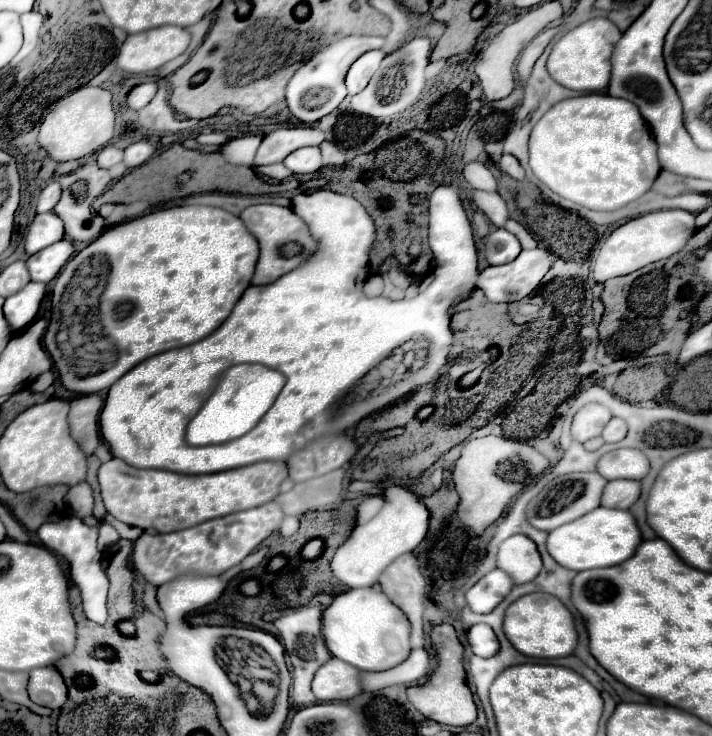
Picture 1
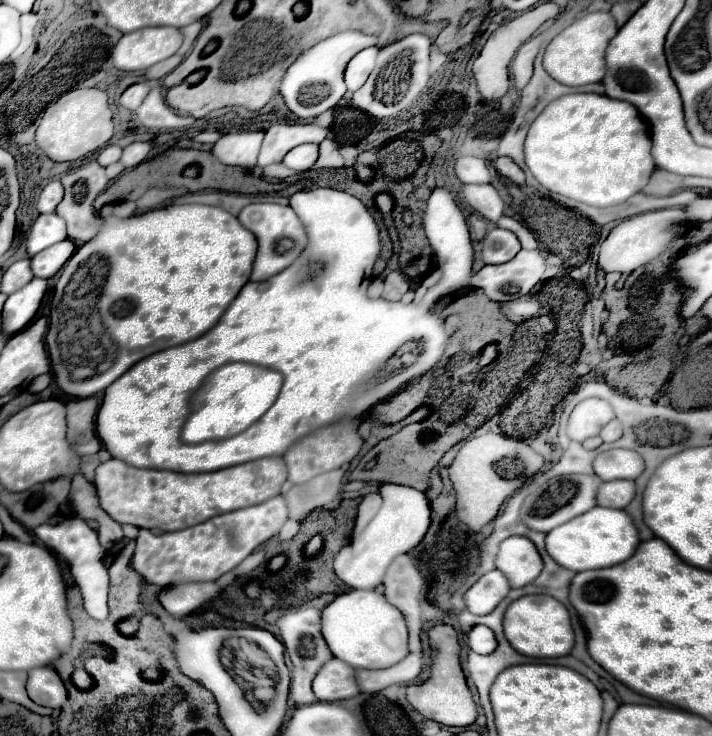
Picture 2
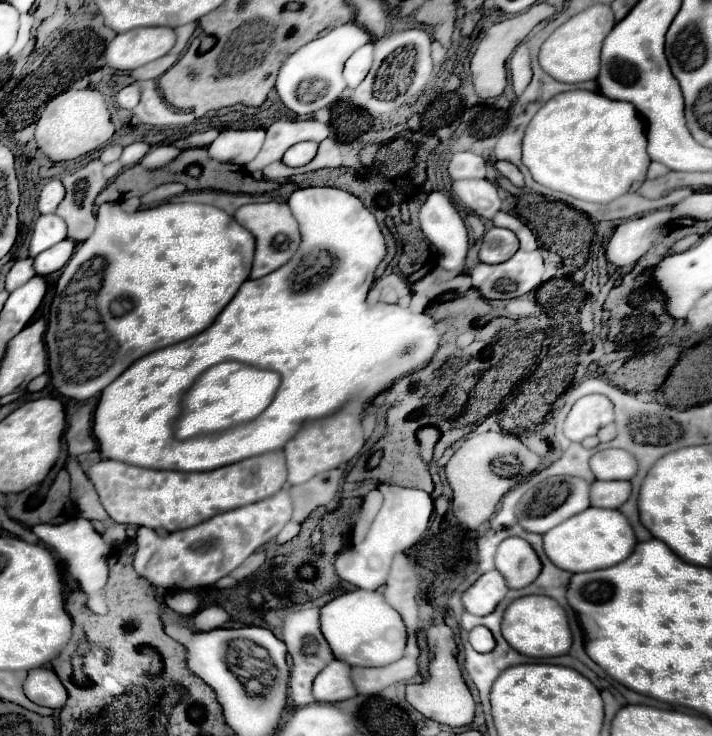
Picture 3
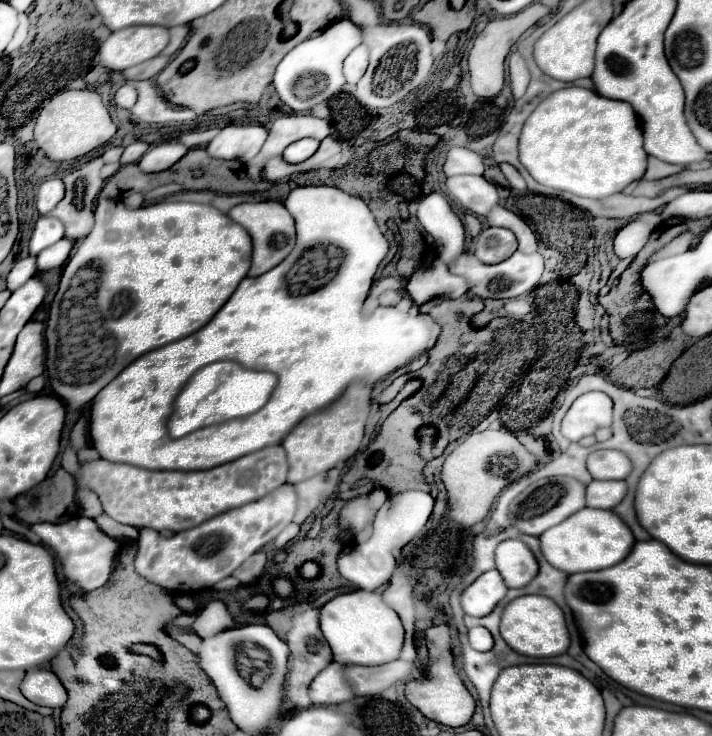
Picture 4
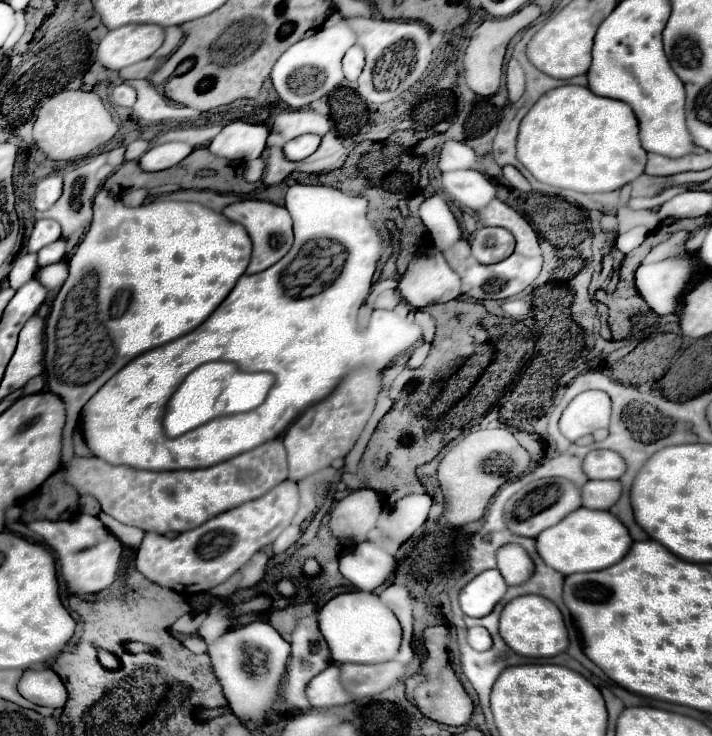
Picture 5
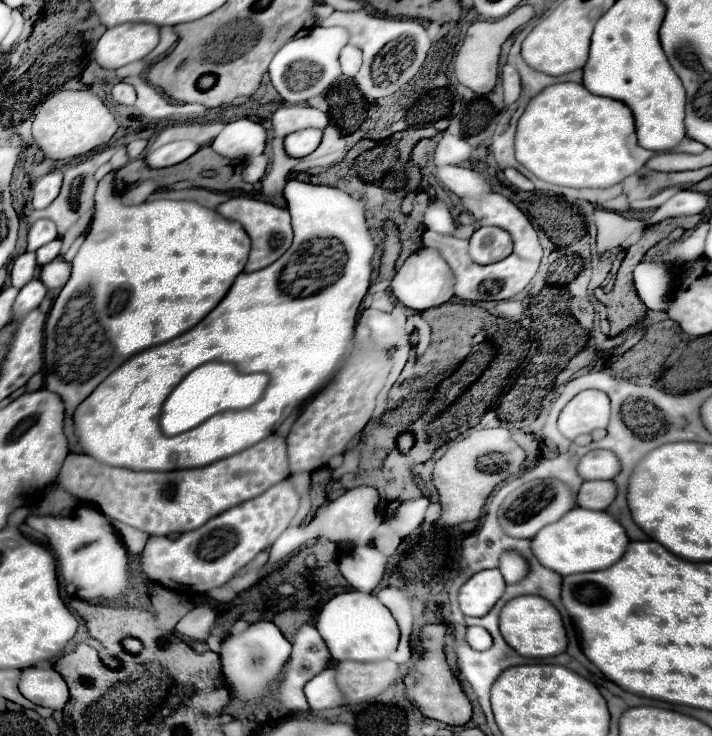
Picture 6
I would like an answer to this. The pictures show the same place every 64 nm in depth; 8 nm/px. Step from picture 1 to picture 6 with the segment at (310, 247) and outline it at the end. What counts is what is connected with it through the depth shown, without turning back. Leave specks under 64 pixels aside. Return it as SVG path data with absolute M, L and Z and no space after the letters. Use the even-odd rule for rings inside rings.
M234 196L226 202L222 202L216 208L218 214L226 216L228 220L236 220L242 224L242 228L248 232L250 240L252 240L252 250L250 250L250 258L246 264L246 272L256 272L262 270L264 266L270 266L272 262L276 262L292 244L292 226L290 226L290 214L284 208L278 208L274 204L256 200L256 198L248 198L248 196Z

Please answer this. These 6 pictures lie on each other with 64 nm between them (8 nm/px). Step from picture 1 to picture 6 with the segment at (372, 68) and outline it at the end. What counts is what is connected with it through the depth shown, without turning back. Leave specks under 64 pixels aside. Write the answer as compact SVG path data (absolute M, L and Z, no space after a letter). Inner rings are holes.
M344 46L340 52L340 64L342 64L342 72L344 76L352 78L358 70L360 70L360 50L356 46Z

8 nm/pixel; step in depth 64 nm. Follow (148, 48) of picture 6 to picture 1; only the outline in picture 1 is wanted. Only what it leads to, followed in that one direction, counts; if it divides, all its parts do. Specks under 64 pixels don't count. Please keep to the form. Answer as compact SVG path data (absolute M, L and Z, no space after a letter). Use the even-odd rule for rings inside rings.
M160 26L126 36L116 54L120 70L130 74L146 74L180 56L190 44L190 34L180 26Z

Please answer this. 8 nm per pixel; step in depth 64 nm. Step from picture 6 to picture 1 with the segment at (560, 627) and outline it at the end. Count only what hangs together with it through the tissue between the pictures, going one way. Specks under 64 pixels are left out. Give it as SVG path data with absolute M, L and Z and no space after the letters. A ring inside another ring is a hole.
M542 592L526 594L516 602L512 602L512 606L506 610L504 632L518 652L524 652L524 656L532 656L532 658L550 660L550 658L570 656L578 642L578 634L570 610L558 598Z

